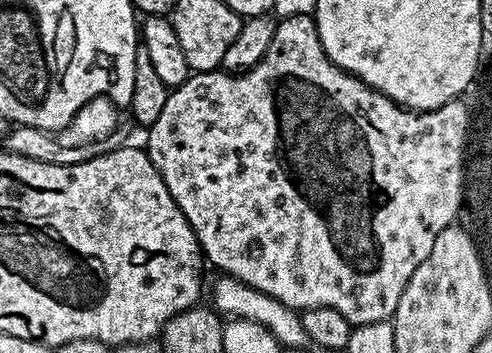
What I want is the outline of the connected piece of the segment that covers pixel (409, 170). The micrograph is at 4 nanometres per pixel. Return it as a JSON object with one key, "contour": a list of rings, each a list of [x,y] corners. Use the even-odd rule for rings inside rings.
{"contour":[[[312,16],[283,17],[274,30],[274,42],[270,42],[270,50],[266,50],[266,54],[250,71],[224,78],[228,80],[220,80],[220,76],[219,71],[192,72],[186,82],[169,91],[166,107],[158,122],[154,122],[146,132],[146,151],[150,162],[154,162],[158,174],[162,174],[166,190],[170,190],[174,202],[194,230],[205,261],[211,267],[213,264],[220,268],[216,270],[223,275],[233,276],[262,294],[270,294],[270,298],[288,308],[303,310],[330,306],[330,310],[338,310],[338,314],[343,314],[354,326],[391,320],[396,313],[398,298],[402,298],[402,290],[406,290],[406,282],[410,282],[410,274],[414,274],[414,270],[426,262],[438,234],[453,227],[460,215],[466,157],[464,139],[470,135],[468,108],[463,99],[451,100],[429,112],[401,108],[389,96],[377,88],[371,88],[360,77],[344,72],[329,58]]]}

